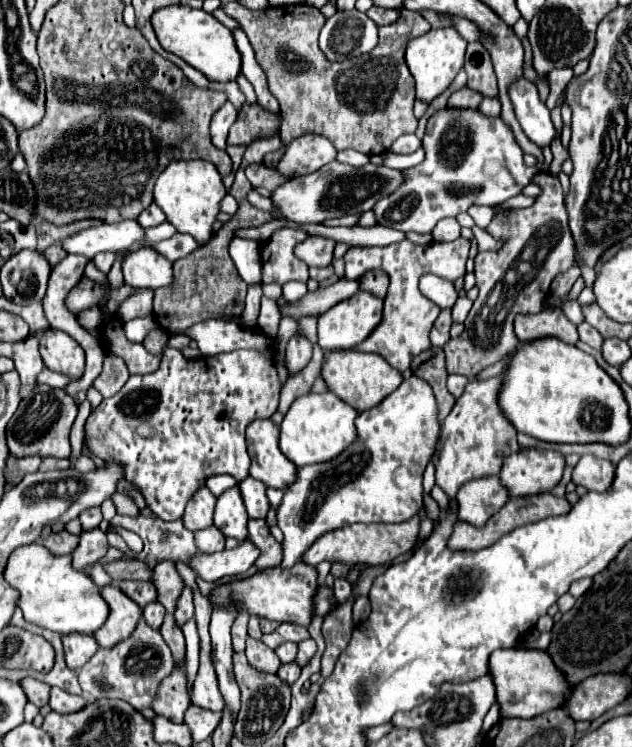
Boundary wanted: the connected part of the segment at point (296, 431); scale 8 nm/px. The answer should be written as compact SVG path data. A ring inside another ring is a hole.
M311 389L306 396L296 398L288 414L284 416L280 424L280 450L296 466L328 462L338 454L342 454L358 438L354 426L356 416L358 412L352 406L348 406L344 400L340 400L336 394L312 392Z

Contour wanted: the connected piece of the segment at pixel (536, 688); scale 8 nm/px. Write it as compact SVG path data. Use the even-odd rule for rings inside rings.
M510 648L498 650L490 656L490 674L496 684L496 700L500 702L502 718L532 718L542 712L564 706L566 696L570 696L572 684L562 680L562 672L554 668L554 660L546 656L546 650L534 648Z

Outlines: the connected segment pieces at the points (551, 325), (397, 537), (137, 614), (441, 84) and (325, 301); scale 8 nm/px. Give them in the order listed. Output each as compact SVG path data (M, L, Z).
M544 308L538 314L522 314L514 320L514 332L520 342L530 342L544 336L556 336L566 344L578 342L576 326L560 308Z
M412 516L410 520L406 520L406 524L352 524L352 526L328 532L326 536L320 536L312 544L312 548L306 550L302 560L312 566L316 566L322 560L328 560L328 562L340 560L344 564L366 562L366 564L376 566L376 564L384 564L396 558L398 554L408 552L416 544L418 532L420 532L418 516Z
M110 584L100 588L104 600L110 604L110 616L106 624L94 632L94 638L102 648L112 648L114 644L128 640L138 626L138 620L142 620L142 608L134 604L120 588L118 584Z
M430 28L424 36L412 38L406 48L406 64L416 80L416 96L430 102L434 96L442 94L458 70L464 66L464 52L466 52L466 40L458 36L454 28Z
M340 278L336 284L330 284L326 288L318 288L316 292L308 292L300 302L288 304L280 310L282 316L292 316L292 318L302 318L302 316L320 316L334 304L350 298L360 290L360 280L346 280Z

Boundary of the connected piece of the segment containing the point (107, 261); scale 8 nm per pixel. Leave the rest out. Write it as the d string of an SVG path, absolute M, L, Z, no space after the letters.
M100 252L98 256L94 256L94 264L96 264L98 270L104 272L104 274L108 274L110 266L114 264L114 260L116 260L116 254L114 254L114 252Z

